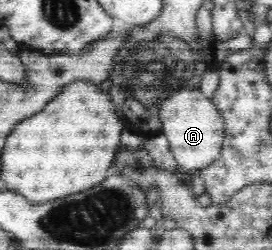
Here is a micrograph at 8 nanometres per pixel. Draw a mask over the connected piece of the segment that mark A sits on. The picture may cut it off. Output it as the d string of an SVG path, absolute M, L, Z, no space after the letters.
M200 87L198 89L180 89L179 91L170 94L165 100L159 102L156 108L159 112L159 119L161 121L161 124L163 125L161 127L161 132L168 138L168 143L170 144L172 155L174 156L174 158L176 158L176 163L178 164L178 174L182 177L182 179L187 181L187 176L190 175L190 173L194 173L199 169L208 167L208 165L210 165L220 155L223 139L225 136L224 118L221 116L221 113L217 110L217 107L215 106L213 101L210 98L206 97L204 93L202 93Z

